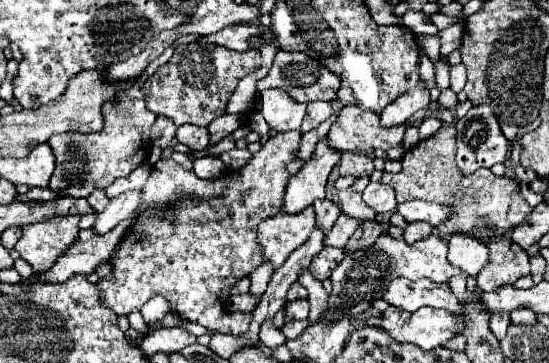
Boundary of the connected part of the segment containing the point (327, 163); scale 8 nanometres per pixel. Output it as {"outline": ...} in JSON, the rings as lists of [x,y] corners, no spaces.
{"outline":[[[323,138],[315,148],[313,158],[305,162],[303,170],[289,178],[283,212],[299,214],[303,208],[311,206],[315,200],[325,198],[327,178],[339,160],[341,160],[341,154],[331,150],[327,146],[327,140]]]}

